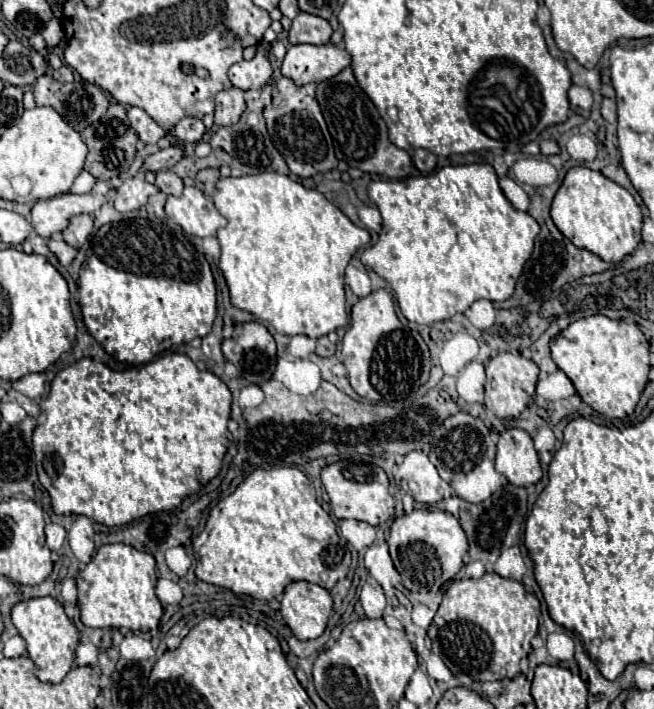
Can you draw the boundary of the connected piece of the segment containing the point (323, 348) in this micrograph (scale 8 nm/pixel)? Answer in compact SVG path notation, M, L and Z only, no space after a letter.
M320 337L320 339L318 339L316 355L320 355L320 357L330 357L330 355L334 355L334 351L336 351L336 345L330 343L328 337Z

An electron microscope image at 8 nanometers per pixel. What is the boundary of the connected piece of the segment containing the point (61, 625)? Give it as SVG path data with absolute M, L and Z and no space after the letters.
M38 597L16 603L12 607L12 623L26 641L28 655L34 661L34 675L44 683L60 683L72 669L74 653L80 643L80 631L64 613L64 607L54 597Z

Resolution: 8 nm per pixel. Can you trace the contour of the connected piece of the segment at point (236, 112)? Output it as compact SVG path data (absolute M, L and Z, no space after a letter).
M226 89L216 95L216 111L214 111L214 123L216 125L234 125L240 115L244 113L244 91L242 89Z

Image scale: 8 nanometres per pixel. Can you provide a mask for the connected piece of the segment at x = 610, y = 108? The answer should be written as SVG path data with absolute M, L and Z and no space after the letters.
M604 99L602 101L602 117L610 123L616 123L616 101L614 99Z

